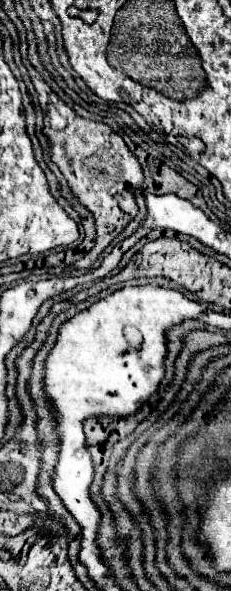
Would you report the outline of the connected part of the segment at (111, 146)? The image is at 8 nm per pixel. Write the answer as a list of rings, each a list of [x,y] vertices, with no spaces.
[[[32,72],[30,80],[38,92],[40,108],[44,110],[44,128],[42,134],[48,138],[50,160],[64,174],[70,192],[80,200],[84,208],[88,208],[96,220],[96,240],[90,252],[84,258],[74,262],[74,268],[90,268],[90,264],[98,258],[98,254],[126,228],[126,224],[136,216],[136,198],[134,190],[142,186],[144,176],[138,160],[126,148],[124,140],[114,134],[102,122],[90,122],[72,112],[56,94],[50,92],[40,74]]]

